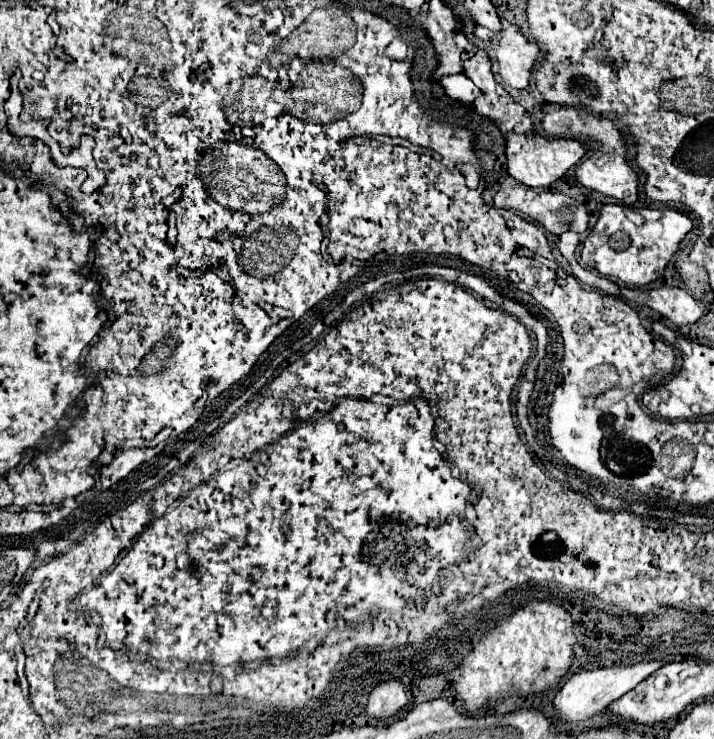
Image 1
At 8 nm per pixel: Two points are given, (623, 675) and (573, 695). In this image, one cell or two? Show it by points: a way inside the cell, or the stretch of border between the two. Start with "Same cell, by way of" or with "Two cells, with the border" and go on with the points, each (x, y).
Same cell, by way of (598, 689)

